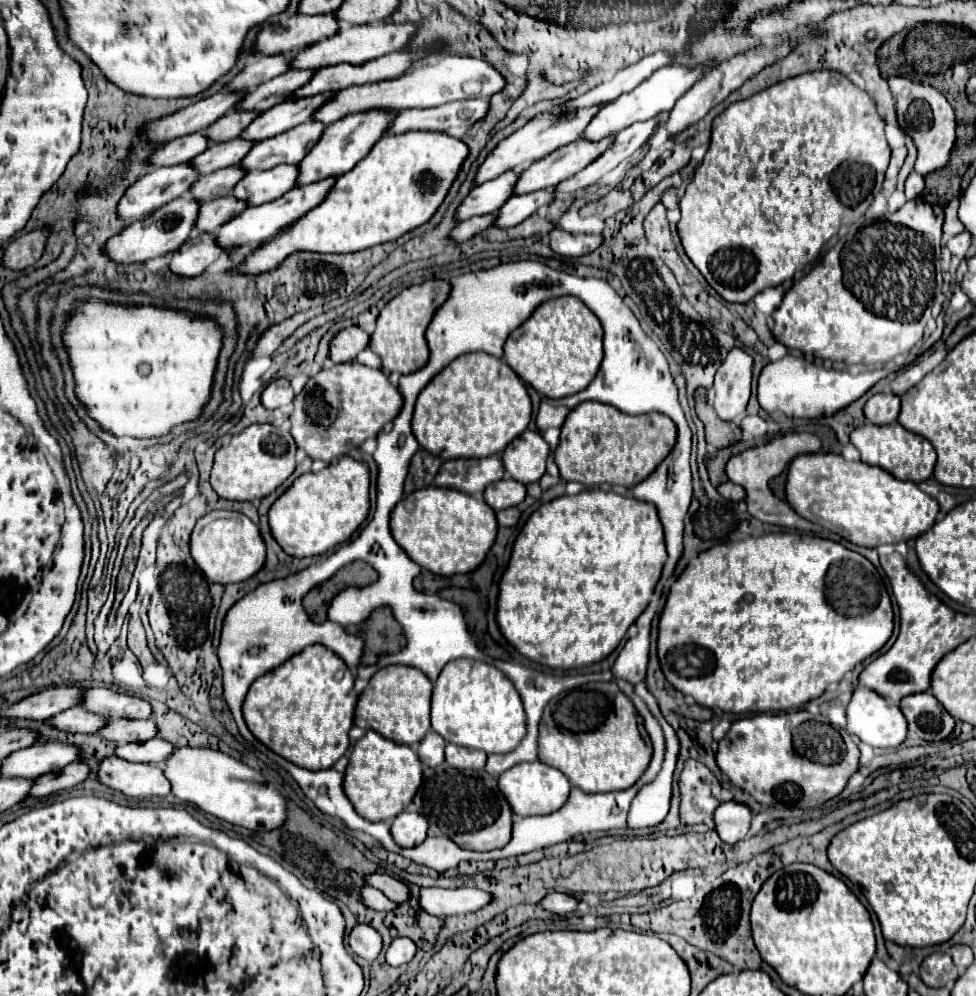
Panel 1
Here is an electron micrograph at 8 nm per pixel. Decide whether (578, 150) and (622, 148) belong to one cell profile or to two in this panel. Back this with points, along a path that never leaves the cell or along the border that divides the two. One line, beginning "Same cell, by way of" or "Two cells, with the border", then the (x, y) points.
Two cells, with the border (571, 177), (579, 173), (579, 171), (586, 169), (587, 165), (590, 165), (597, 157), (600, 157), (611, 147), (615, 142), (616, 134)

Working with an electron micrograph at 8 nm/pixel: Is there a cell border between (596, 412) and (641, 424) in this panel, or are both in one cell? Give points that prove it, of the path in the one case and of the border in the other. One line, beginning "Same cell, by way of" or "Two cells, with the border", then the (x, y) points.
Same cell, by way of (622, 429)

